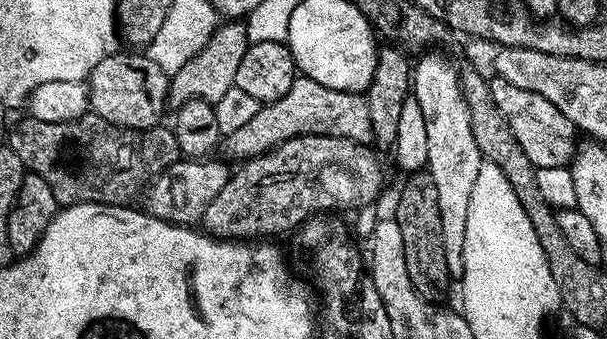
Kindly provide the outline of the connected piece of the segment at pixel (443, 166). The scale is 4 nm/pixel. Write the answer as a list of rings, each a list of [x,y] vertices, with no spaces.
[[[431,50],[426,54],[420,55],[413,64],[413,97],[417,105],[421,106],[422,117],[425,118],[426,133],[428,134],[428,162],[426,167],[429,169],[433,178],[433,186],[437,186],[437,206],[441,210],[441,238],[445,238],[445,258],[449,262],[449,270],[452,277],[459,278],[463,275],[463,247],[465,246],[465,218],[469,218],[469,198],[473,190],[473,182],[477,182],[477,170],[485,162],[477,150],[477,142],[473,142],[473,126],[471,125],[471,115],[469,106],[463,97],[463,91],[459,85],[459,73],[456,65],[451,65],[443,56],[438,56],[438,51]]]

